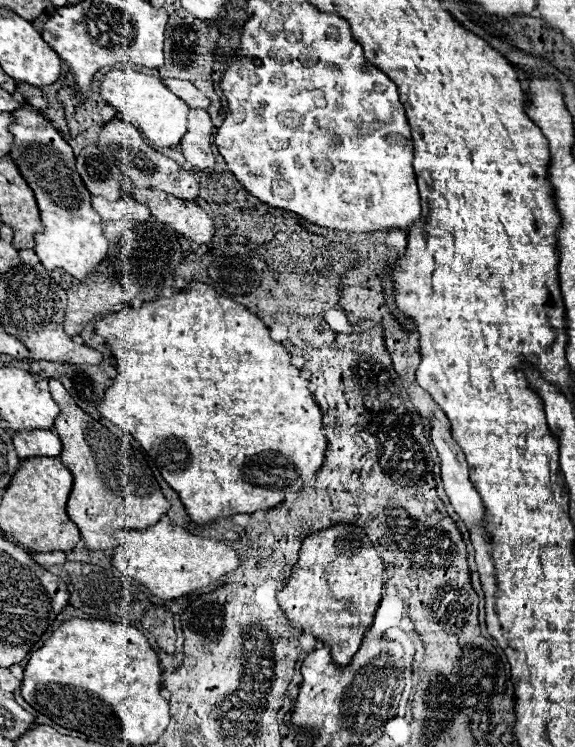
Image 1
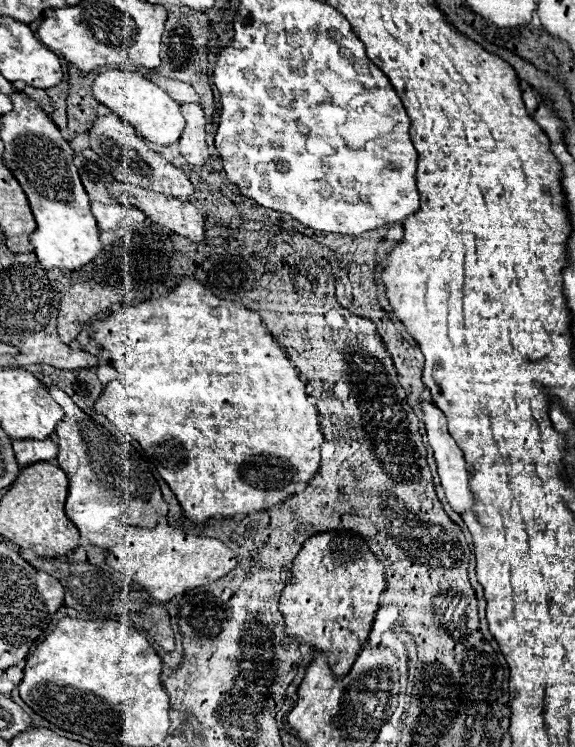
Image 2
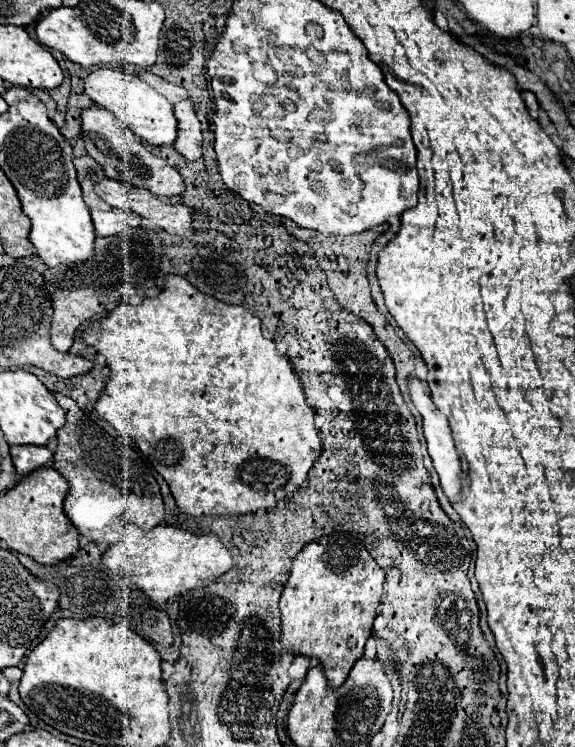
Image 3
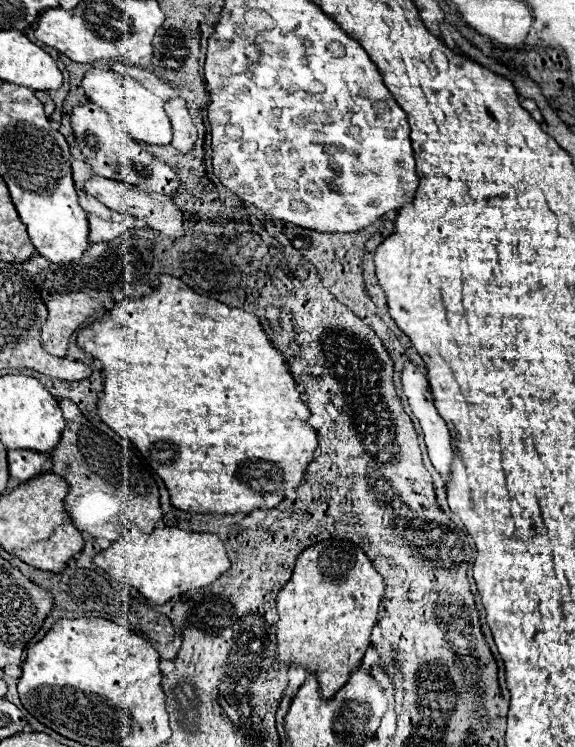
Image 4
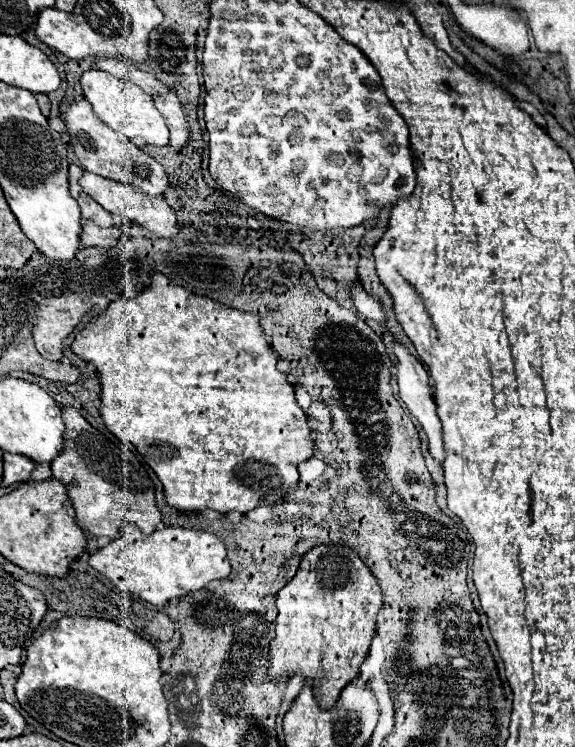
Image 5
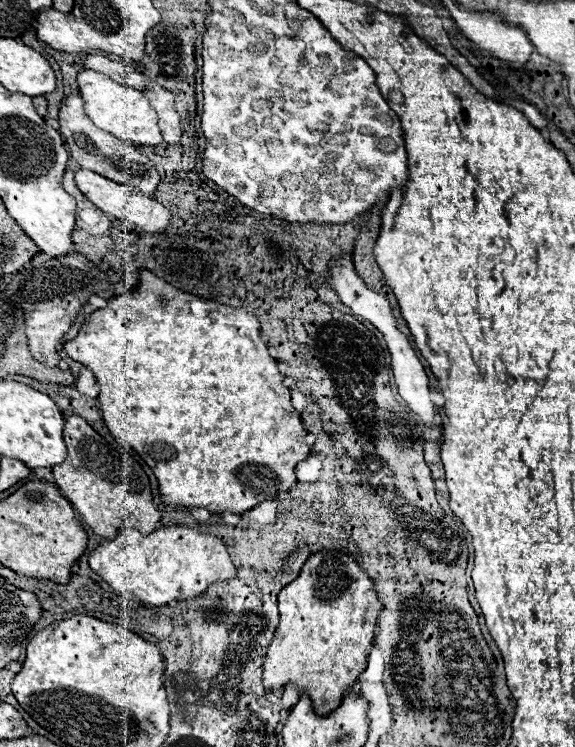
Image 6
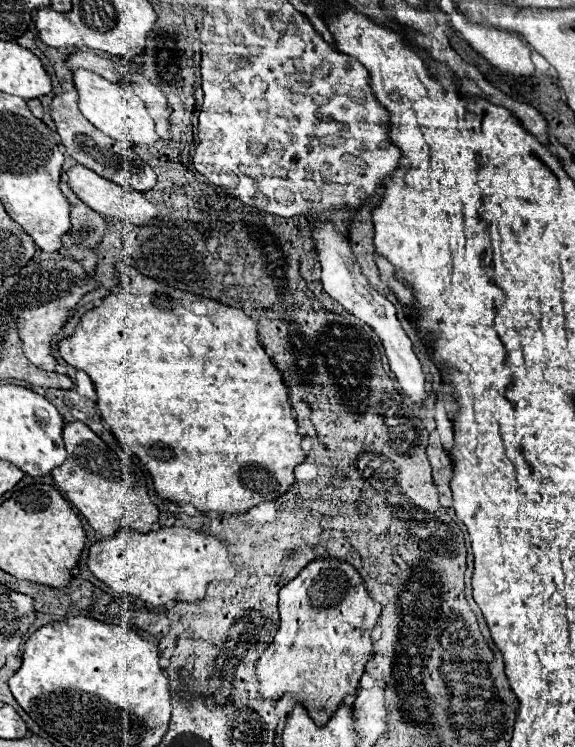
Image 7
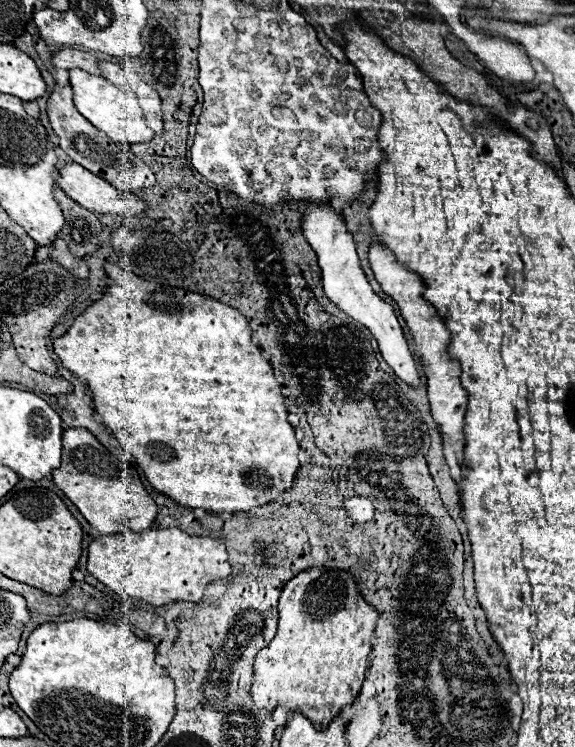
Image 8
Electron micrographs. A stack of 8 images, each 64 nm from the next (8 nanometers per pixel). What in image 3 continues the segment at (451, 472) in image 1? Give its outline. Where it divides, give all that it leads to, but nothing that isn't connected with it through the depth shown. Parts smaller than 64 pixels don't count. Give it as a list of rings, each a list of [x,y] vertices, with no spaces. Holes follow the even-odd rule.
[[[418,378],[410,380],[410,396],[412,396],[412,402],[414,402],[416,410],[422,416],[422,426],[424,426],[424,436],[426,436],[426,444],[428,444],[428,454],[432,456],[434,468],[436,468],[436,472],[440,476],[440,486],[444,488],[444,494],[448,496],[450,502],[458,502],[458,500],[462,500],[462,486],[460,486],[462,484],[462,470],[460,470],[460,456],[456,452],[452,434],[450,434],[450,428],[448,428],[448,420],[432,404],[430,396],[426,394],[426,388],[424,388],[422,380],[418,380]]]

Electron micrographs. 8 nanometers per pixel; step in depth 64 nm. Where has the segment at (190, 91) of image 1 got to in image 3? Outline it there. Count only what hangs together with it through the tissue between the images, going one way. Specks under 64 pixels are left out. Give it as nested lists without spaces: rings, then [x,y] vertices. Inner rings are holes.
[[[136,72],[136,74],[138,74],[146,84],[150,84],[150,86],[156,88],[160,94],[164,94],[170,102],[178,102],[178,100],[188,100],[188,98],[190,98],[188,90],[186,90],[184,86],[180,86],[180,84],[168,82],[168,80],[160,78],[160,76],[152,74],[152,72]]]

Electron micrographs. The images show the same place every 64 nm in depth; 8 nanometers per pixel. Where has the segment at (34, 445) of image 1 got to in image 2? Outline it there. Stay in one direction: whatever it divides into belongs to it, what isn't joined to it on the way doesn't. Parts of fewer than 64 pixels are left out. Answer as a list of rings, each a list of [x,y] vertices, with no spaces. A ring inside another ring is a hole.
[[[48,436],[44,440],[14,440],[14,452],[20,466],[28,466],[40,460],[54,460],[58,444]]]

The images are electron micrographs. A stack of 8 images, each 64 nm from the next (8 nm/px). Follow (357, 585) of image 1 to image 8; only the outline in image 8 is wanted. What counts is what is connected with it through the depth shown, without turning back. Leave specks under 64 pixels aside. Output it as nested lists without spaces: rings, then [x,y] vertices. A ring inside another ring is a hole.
[[[308,568],[294,576],[282,588],[278,612],[278,632],[254,660],[252,700],[256,706],[268,710],[284,706],[292,712],[302,712],[316,726],[316,730],[324,730],[346,704],[352,704],[356,700],[362,688],[378,612],[364,600],[354,576],[338,568]]]

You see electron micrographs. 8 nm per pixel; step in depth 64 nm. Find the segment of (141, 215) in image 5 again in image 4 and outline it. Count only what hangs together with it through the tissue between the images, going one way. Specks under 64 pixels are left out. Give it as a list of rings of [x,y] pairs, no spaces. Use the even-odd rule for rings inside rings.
[[[94,176],[92,180],[86,182],[86,192],[92,194],[94,198],[98,198],[104,206],[108,206],[114,212],[122,212],[122,214],[130,214],[138,220],[144,220],[148,224],[148,228],[164,232],[166,236],[174,236],[180,238],[184,236],[184,214],[180,212],[180,208],[172,202],[170,196],[158,196],[158,194],[148,194],[132,184],[126,182],[114,182],[110,178],[102,178],[102,176]]]

